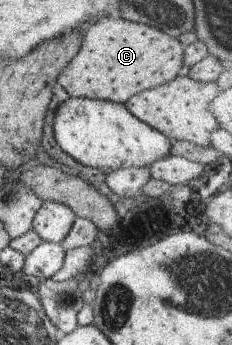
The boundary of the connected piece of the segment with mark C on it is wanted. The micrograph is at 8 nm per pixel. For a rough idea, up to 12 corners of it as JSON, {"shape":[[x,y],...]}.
{"shape":[[102,18],[58,76],[71,97],[125,104],[178,77],[184,48]]}

